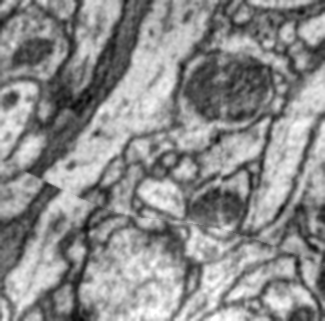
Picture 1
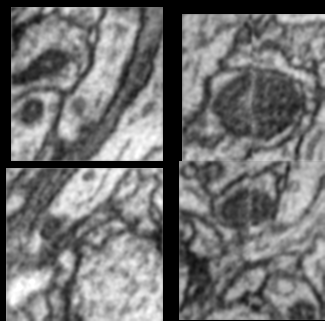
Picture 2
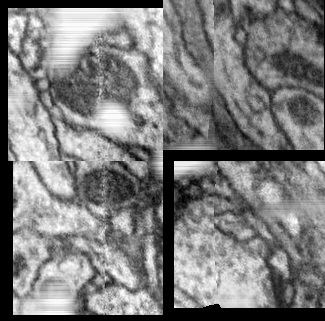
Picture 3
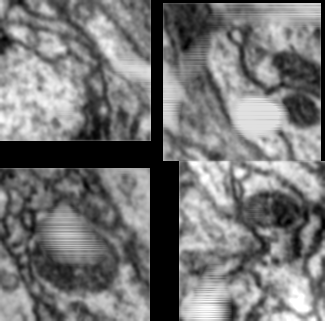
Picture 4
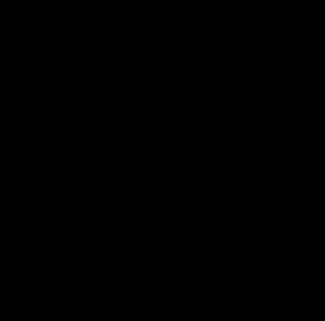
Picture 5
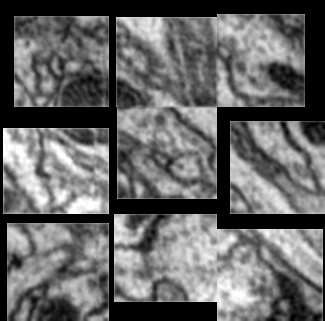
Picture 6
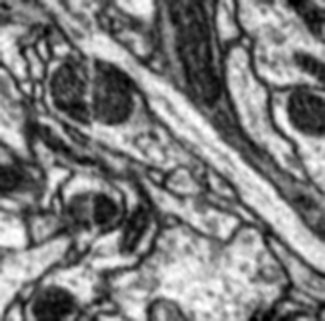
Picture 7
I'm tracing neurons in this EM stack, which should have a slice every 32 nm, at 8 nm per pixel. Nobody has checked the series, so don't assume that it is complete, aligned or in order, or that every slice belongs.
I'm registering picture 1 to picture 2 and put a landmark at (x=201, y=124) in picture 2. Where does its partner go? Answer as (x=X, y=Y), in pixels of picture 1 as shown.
(x=170, y=108)

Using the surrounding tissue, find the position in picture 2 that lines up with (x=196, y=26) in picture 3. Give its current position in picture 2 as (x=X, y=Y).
(x=137, y=59)

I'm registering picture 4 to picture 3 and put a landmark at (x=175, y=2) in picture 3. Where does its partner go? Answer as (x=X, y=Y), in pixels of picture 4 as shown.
(x=171, y=32)

